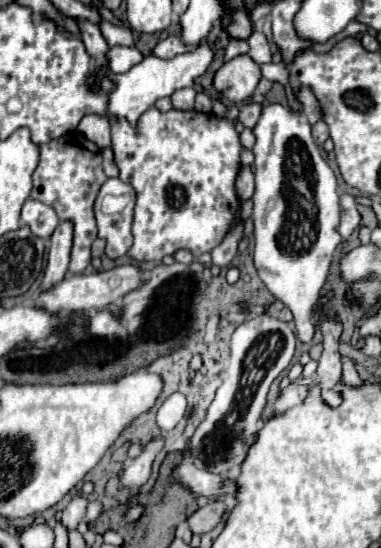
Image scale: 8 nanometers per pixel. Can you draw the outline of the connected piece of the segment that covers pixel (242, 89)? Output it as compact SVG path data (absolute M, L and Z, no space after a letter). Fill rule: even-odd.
M247 54L233 58L223 64L223 68L215 74L215 88L231 102L247 100L261 80L259 64L253 62Z

